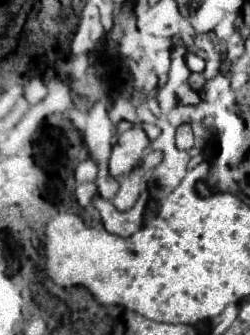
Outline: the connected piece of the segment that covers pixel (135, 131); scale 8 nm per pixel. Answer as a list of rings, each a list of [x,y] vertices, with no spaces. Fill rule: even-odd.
[[[133,125],[127,131],[123,131],[113,145],[113,153],[111,153],[111,161],[109,161],[111,175],[113,177],[123,175],[133,165],[137,165],[141,151],[147,147],[147,143],[149,143],[149,137],[143,131],[143,127]]]

